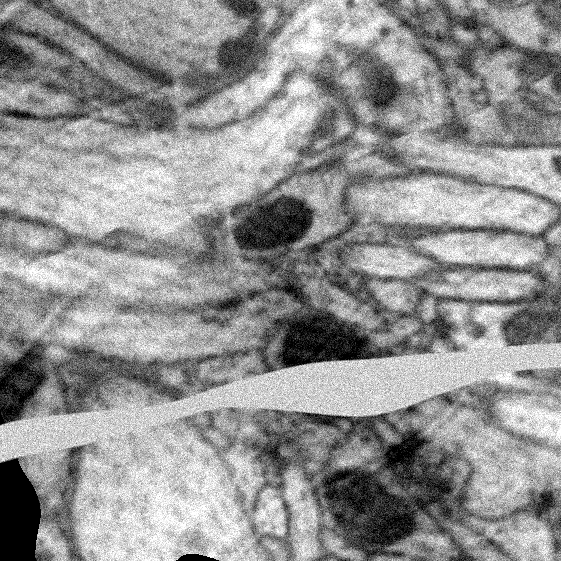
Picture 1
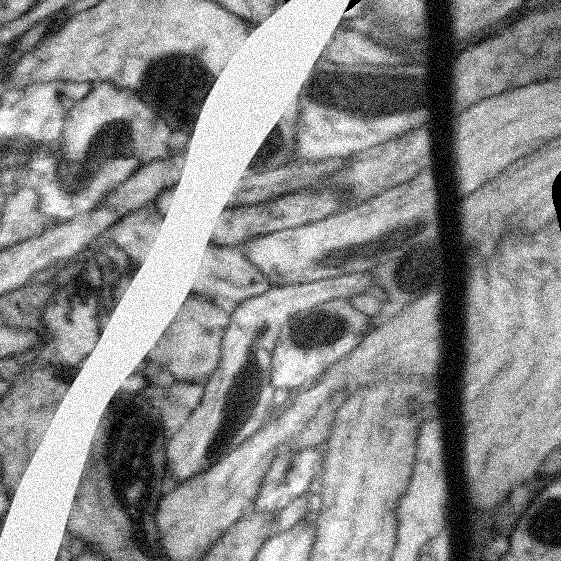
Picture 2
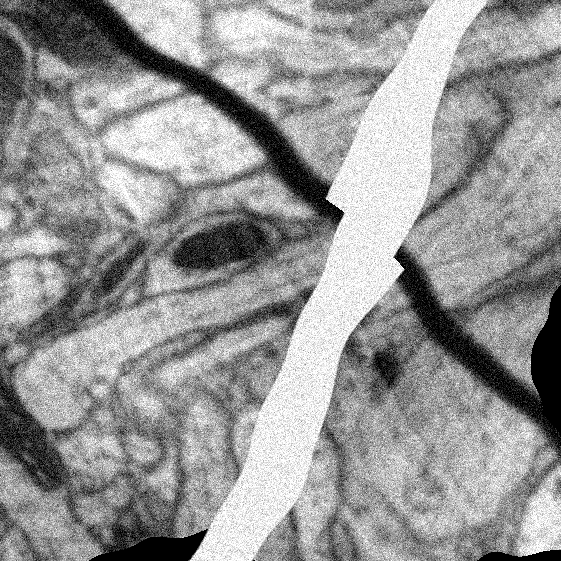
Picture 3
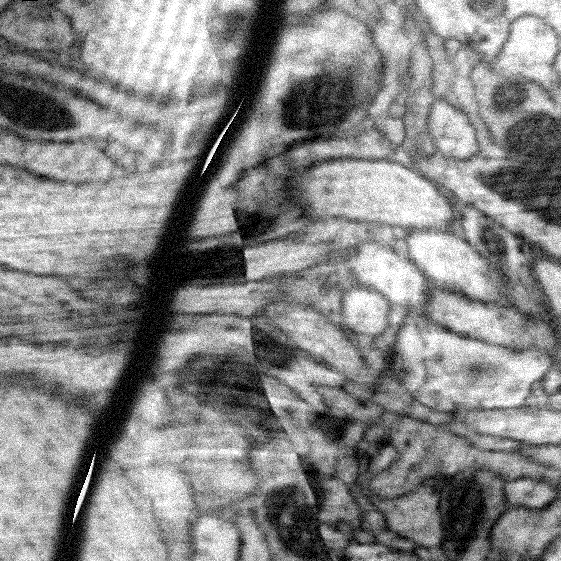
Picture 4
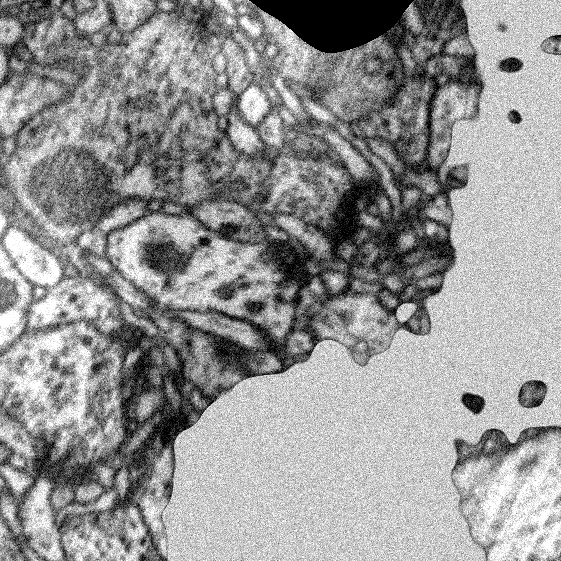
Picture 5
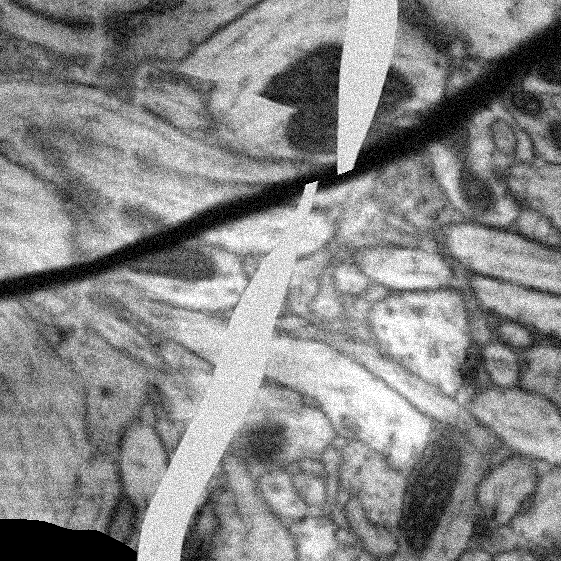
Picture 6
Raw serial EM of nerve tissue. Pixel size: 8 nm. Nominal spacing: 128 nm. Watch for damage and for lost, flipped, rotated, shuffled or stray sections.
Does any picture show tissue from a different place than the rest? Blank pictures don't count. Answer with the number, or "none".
5

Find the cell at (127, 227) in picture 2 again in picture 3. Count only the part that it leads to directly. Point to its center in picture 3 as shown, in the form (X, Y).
(139, 195)

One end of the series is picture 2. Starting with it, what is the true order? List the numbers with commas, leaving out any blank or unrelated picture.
2, 3, 6, 4, 1

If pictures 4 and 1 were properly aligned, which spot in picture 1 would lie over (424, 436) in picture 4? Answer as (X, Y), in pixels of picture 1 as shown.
(505, 444)

